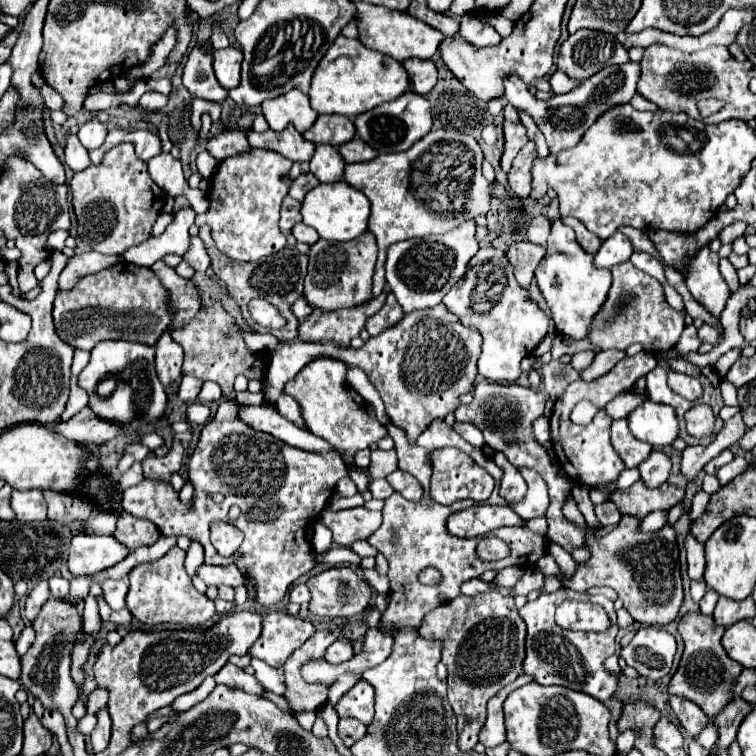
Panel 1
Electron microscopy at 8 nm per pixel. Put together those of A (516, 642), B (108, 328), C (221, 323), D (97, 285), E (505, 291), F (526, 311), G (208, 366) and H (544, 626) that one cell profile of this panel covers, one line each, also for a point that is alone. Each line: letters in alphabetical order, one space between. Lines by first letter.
A
B D
C G
E F
H

